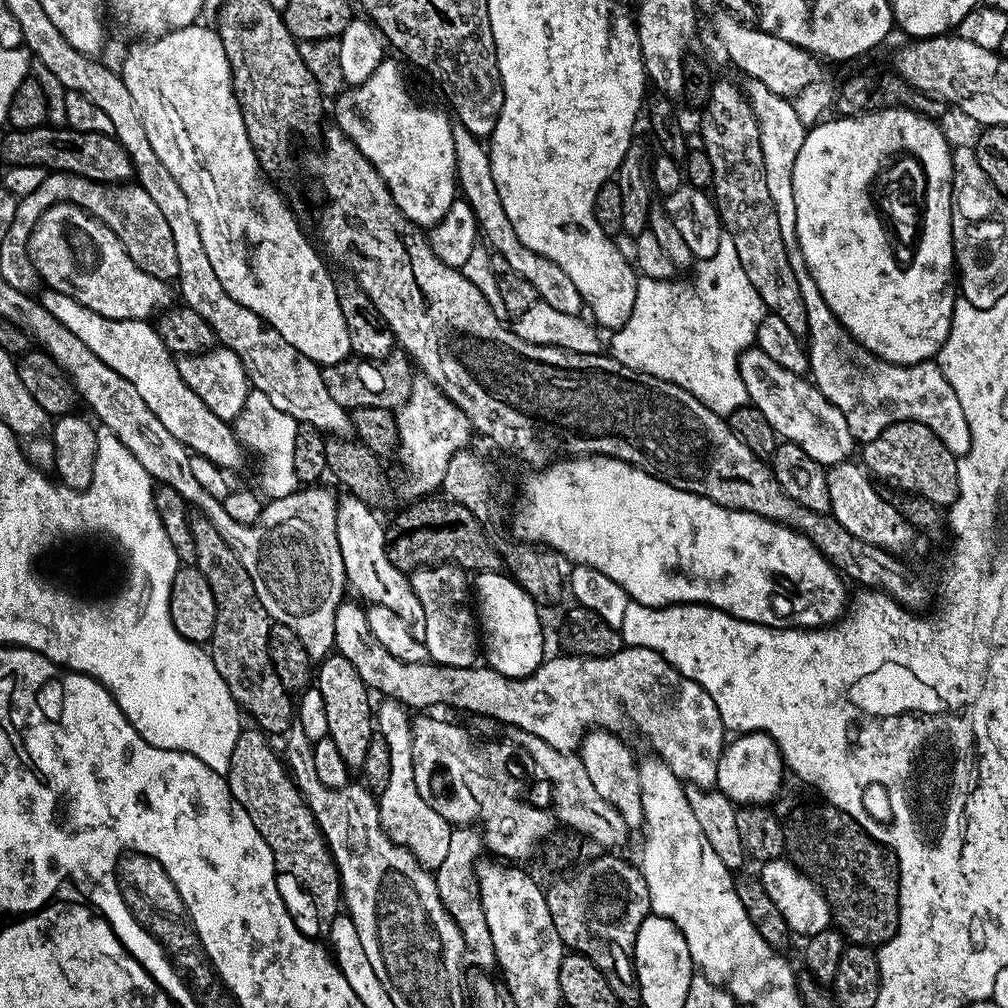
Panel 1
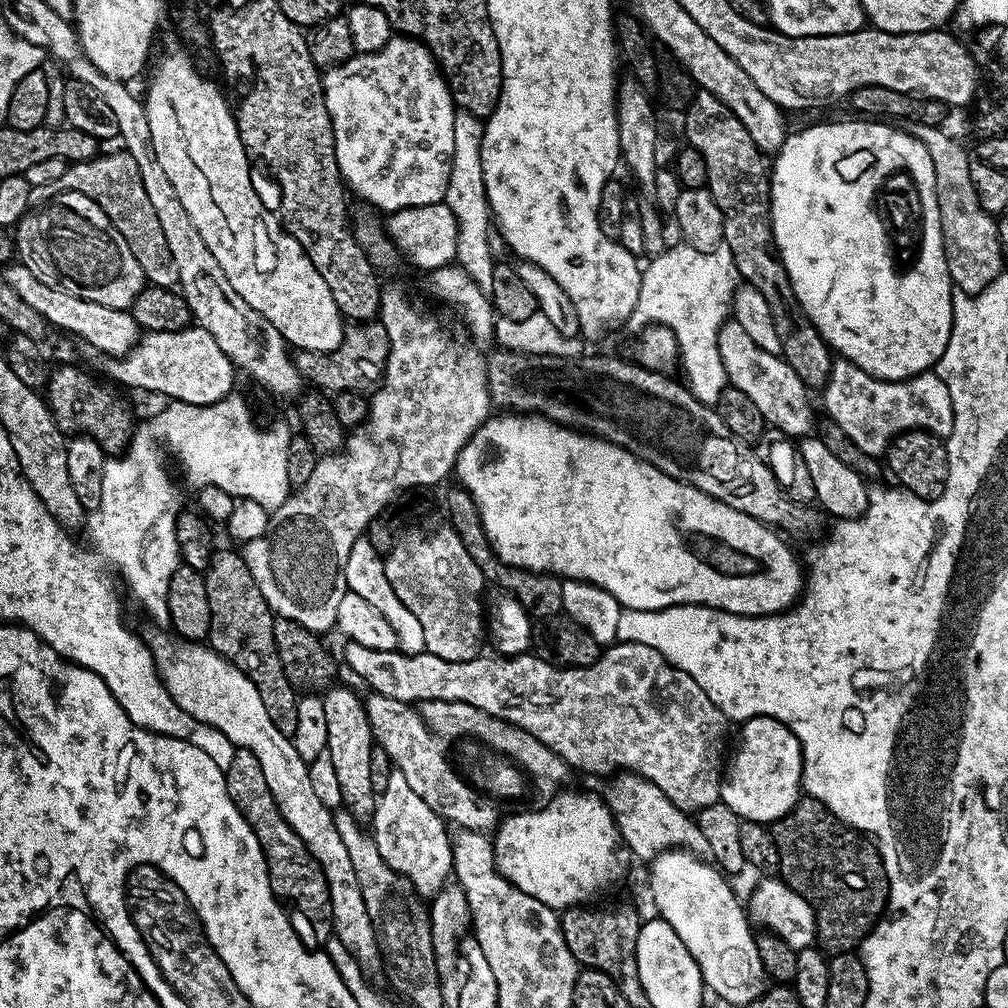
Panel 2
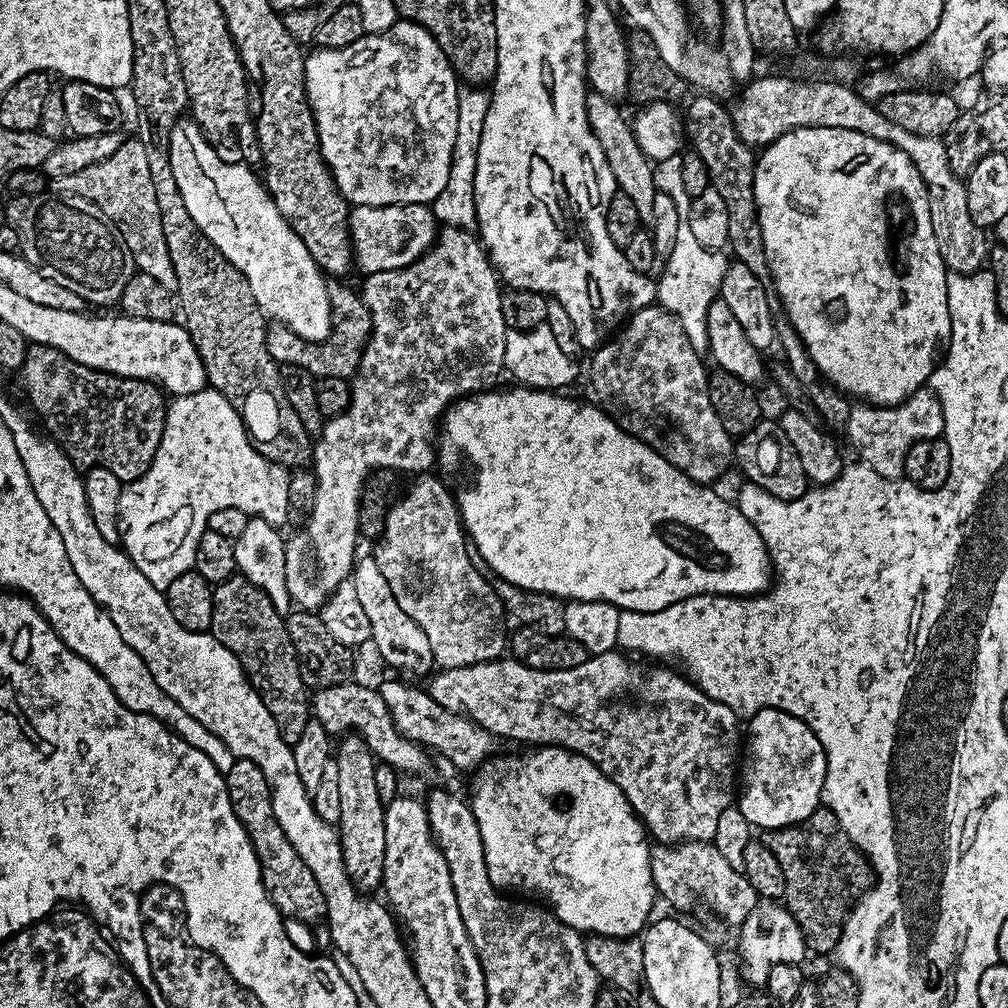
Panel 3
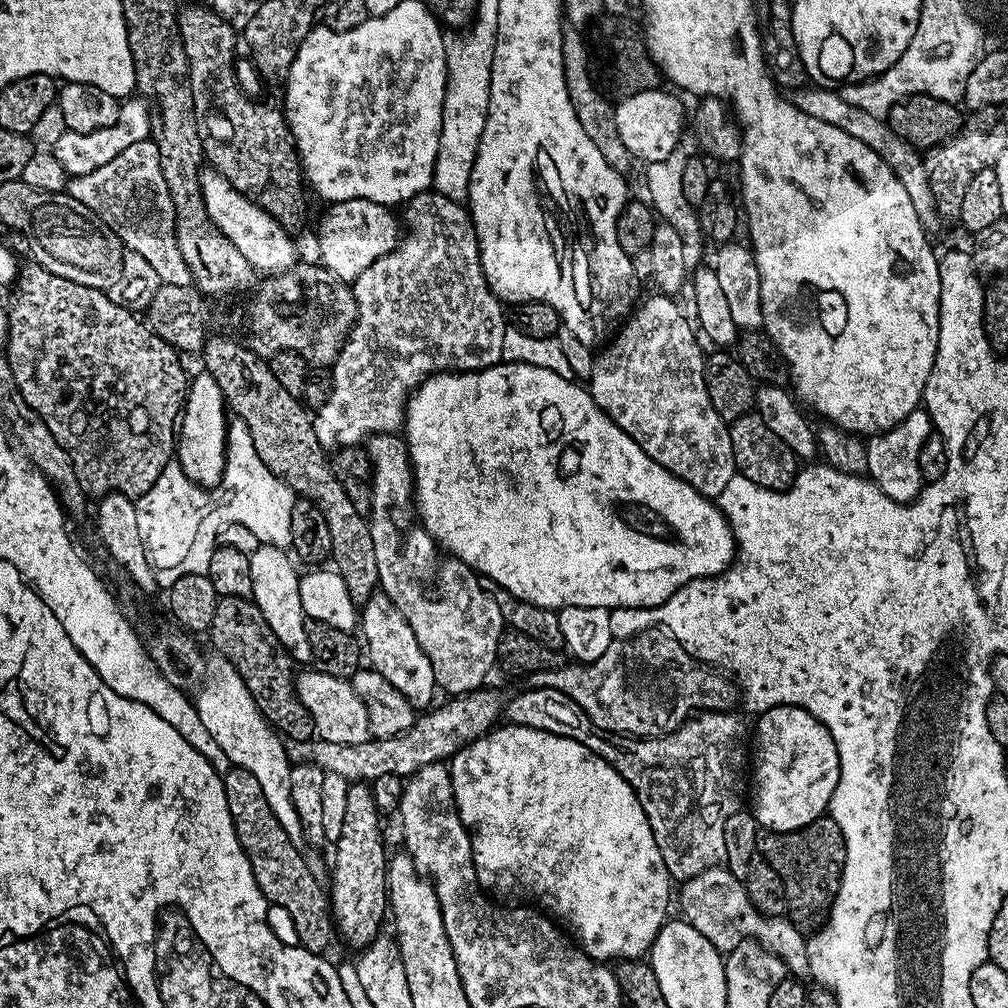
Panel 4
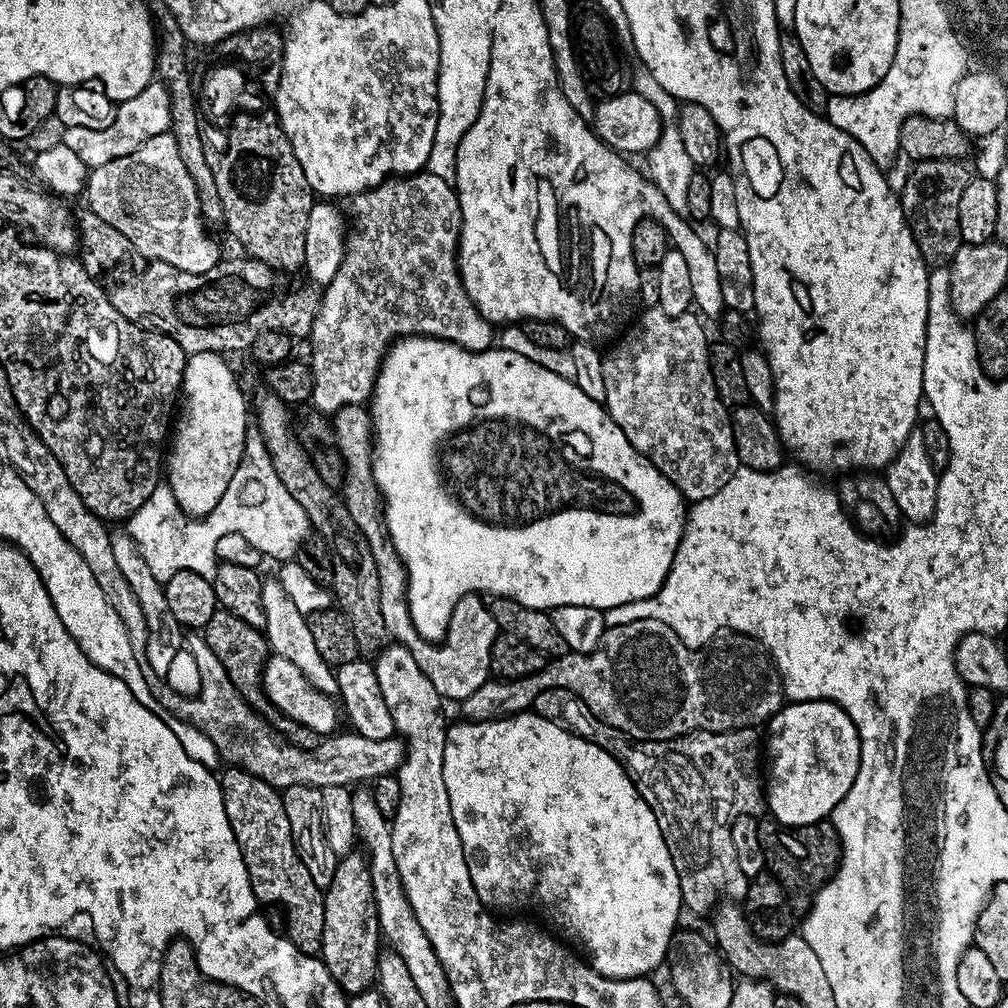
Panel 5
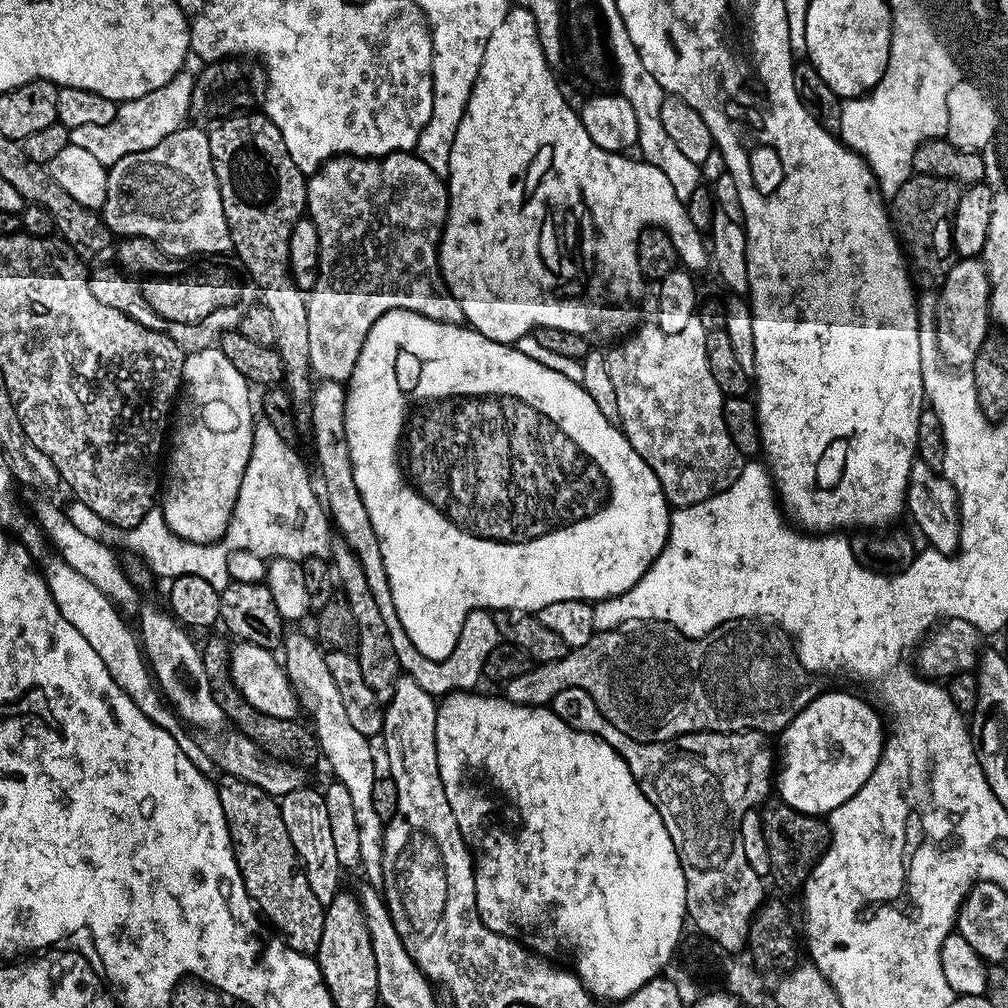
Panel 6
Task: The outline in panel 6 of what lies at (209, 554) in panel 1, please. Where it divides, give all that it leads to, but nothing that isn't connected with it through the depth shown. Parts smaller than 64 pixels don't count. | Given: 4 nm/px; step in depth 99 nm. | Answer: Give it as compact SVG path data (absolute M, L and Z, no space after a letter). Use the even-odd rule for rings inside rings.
M212 636L205 644L202 644L202 655L206 666L206 678L210 678L210 690L214 694L214 702L222 706L229 725L249 736L264 753L274 759L285 760L305 770L311 769L311 764L321 763L320 743L316 740L315 731L309 725L307 728L306 725L300 724L299 719L270 718L270 714L262 714L262 710L254 710L254 706L246 702L246 698L232 678L232 669L228 666L230 644L227 644L220 636Z

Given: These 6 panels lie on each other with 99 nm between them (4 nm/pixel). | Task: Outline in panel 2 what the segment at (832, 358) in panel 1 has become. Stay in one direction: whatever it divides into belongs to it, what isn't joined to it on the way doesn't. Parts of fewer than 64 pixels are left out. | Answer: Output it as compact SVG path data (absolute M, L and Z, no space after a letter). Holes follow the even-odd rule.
M836 358L832 361L832 373L828 375L828 384L823 388L822 396L824 396L824 408L832 415L833 422L852 439L854 447L861 448L868 456L883 457L888 451L888 445L902 432L923 430L931 432L934 436L947 438L952 433L952 427L954 426L954 406L950 402L950 390L946 386L946 382L942 382L939 376L933 374L931 371L922 372L919 376L911 376L909 380L880 380L877 376L872 376L866 370L862 370L857 364L852 364L849 360L843 358Z

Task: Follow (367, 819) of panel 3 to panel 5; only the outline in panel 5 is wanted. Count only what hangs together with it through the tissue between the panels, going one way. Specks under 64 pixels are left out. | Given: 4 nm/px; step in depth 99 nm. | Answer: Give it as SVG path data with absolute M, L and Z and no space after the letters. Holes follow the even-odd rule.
M353 850L348 856L337 859L334 878L330 886L323 889L323 894L324 925L319 959L324 961L341 992L355 994L369 991L378 980L382 937L374 902L374 882L370 882L368 858L363 851Z

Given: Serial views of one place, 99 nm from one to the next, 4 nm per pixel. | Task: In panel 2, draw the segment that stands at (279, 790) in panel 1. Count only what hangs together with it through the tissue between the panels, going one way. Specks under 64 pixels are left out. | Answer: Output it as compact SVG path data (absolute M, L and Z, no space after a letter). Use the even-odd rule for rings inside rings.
M236 748L224 777L226 790L234 806L238 806L242 818L246 818L250 830L254 830L262 846L272 893L289 905L292 903L306 919L313 920L318 927L327 929L332 923L332 903L326 874L322 874L322 866L318 866L310 850L306 850L302 838L294 832L286 822L286 818L282 818L274 794L270 794L270 786L266 786L266 774L262 774L258 758L254 758L250 750Z

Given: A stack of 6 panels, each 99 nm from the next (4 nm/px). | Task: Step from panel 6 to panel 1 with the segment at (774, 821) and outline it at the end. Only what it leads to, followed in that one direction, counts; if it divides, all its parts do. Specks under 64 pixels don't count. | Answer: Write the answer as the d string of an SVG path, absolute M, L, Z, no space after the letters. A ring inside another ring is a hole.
M827 802L819 803L820 804L814 805L813 808L800 808L793 814L792 817L789 818L789 820L785 819L783 821L784 856L798 869L801 874L815 882L817 888L819 888L820 892L826 898L828 908L832 911L832 924L835 925L840 935L844 937L848 944L879 946L896 933L896 917L900 914L900 889L898 887L898 880L894 875L893 869L892 872L888 869L889 857L886 855L885 849L881 847L877 841L872 839L872 835L870 835L857 820L850 818L850 814L846 814L842 810L838 810L835 806L833 806L833 804L829 804Z

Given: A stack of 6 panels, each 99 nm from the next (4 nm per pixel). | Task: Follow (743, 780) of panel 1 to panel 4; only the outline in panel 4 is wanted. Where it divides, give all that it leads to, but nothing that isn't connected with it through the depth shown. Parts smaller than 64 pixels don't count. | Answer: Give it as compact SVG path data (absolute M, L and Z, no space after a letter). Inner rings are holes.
M783 704L777 708L771 708L765 712L759 713L760 720L754 724L754 740L756 736L756 752L754 748L754 760L756 756L756 808L754 807L754 815L757 825L761 829L769 832L789 832L790 830L798 830L802 826L806 826L810 822L814 822L819 816L825 815L829 811L832 795L838 786L838 778L840 777L840 759L838 758L838 750L834 738L830 734L830 730L826 730L826 726L822 726L822 722L814 719L809 712L801 708L795 708L793 704Z

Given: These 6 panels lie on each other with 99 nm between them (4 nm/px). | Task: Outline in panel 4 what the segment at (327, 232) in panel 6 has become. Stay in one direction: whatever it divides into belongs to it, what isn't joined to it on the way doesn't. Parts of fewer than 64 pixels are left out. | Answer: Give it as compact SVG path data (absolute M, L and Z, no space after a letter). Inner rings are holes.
M435 190L420 192L417 196L410 198L403 205L402 211L402 232L400 243L390 254L378 258L358 278L353 280L352 302L356 305L356 322L348 334L347 340L340 348L340 353L330 367L332 378L332 389L330 398L326 398L326 406L315 409L312 416L314 434L318 438L321 448L325 450L339 450L341 448L355 449L356 444L363 445L370 436L377 436L380 432L396 434L404 427L404 409L408 403L409 396L419 388L423 380L435 376L438 372L482 372L484 369L501 363L504 360L502 354L502 334L506 327L505 305L490 290L480 262L480 247L476 237L476 227L472 224L472 217L465 205L459 199L450 200L438 194Z

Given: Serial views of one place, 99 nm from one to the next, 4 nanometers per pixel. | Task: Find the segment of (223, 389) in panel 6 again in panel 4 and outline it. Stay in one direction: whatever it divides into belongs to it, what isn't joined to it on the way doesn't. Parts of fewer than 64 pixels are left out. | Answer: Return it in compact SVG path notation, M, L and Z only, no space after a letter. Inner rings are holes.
M197 372L197 376L191 377L184 397L182 415L178 420L178 439L174 444L174 456L186 478L190 478L204 489L211 490L215 489L223 478L230 416L226 411L224 395L218 388L218 382L209 372Z

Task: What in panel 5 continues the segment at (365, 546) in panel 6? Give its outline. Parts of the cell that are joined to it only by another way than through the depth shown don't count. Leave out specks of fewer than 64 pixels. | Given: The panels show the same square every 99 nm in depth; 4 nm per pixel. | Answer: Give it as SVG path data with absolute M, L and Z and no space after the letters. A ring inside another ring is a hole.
M351 404L337 410L331 417L331 422L332 429L336 432L338 450L342 450L344 459L344 505L346 510L350 510L350 518L354 518L358 530L362 530L362 538L366 538L370 554L374 554L374 562L378 562L382 618L388 628L388 636L395 643L406 646L410 654L414 654L414 662L422 666L422 674L430 678L434 690L438 690L441 698L453 702L465 700L470 694L474 694L474 690L478 690L478 686L490 679L490 646L494 646L494 638L498 635L491 607L487 603L483 604L479 595L463 596L456 607L456 615L450 618L443 640L439 642L424 640L418 630L414 630L414 622L408 613L408 581L404 574L404 565L388 536L384 505L372 473L374 437L369 409L361 404Z

